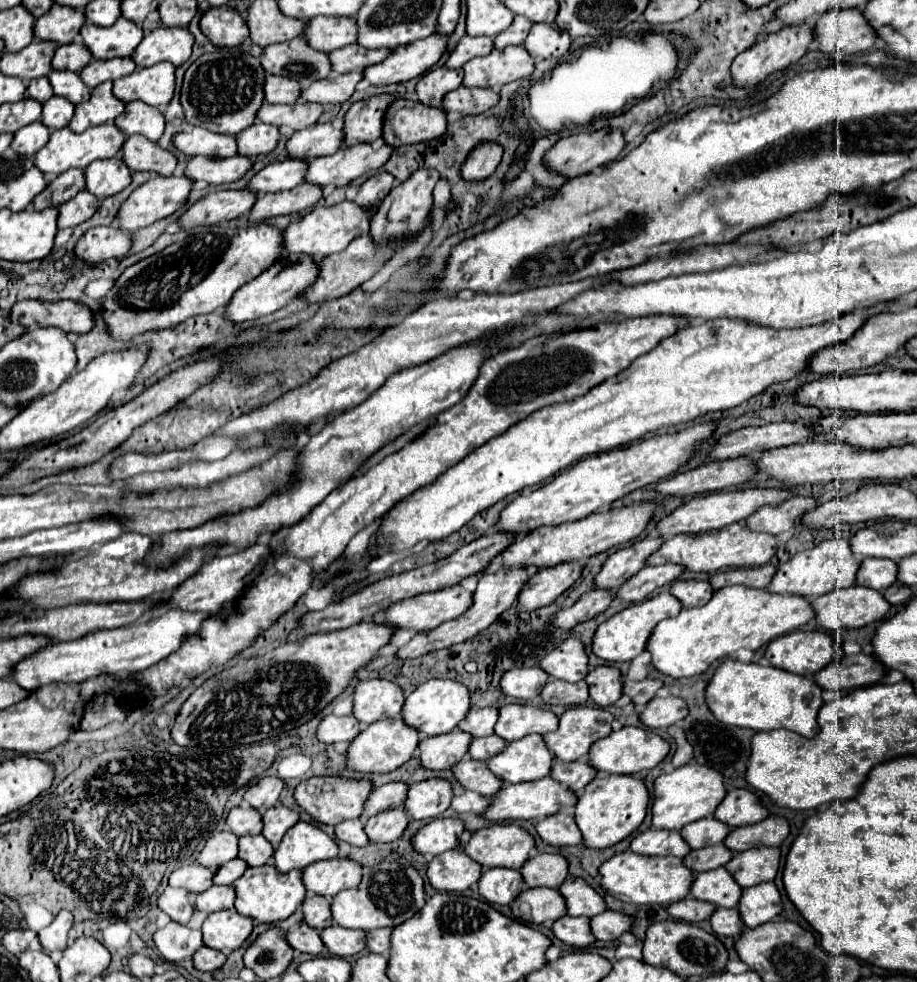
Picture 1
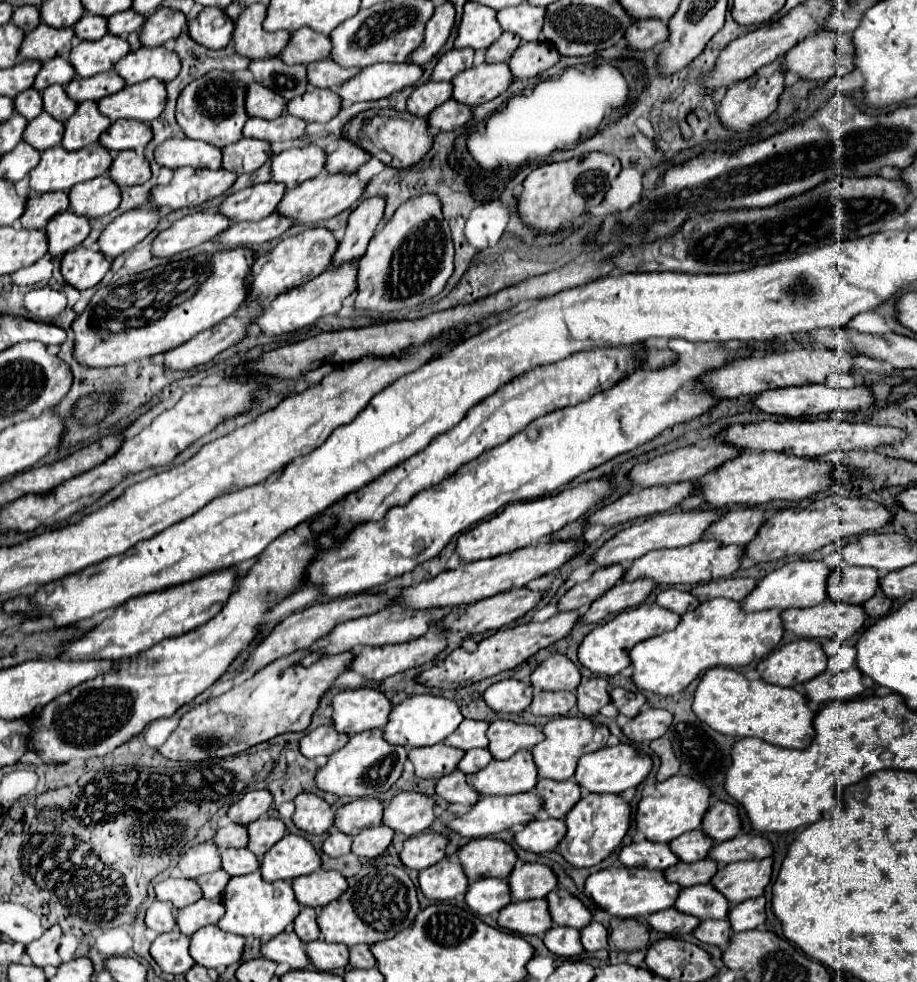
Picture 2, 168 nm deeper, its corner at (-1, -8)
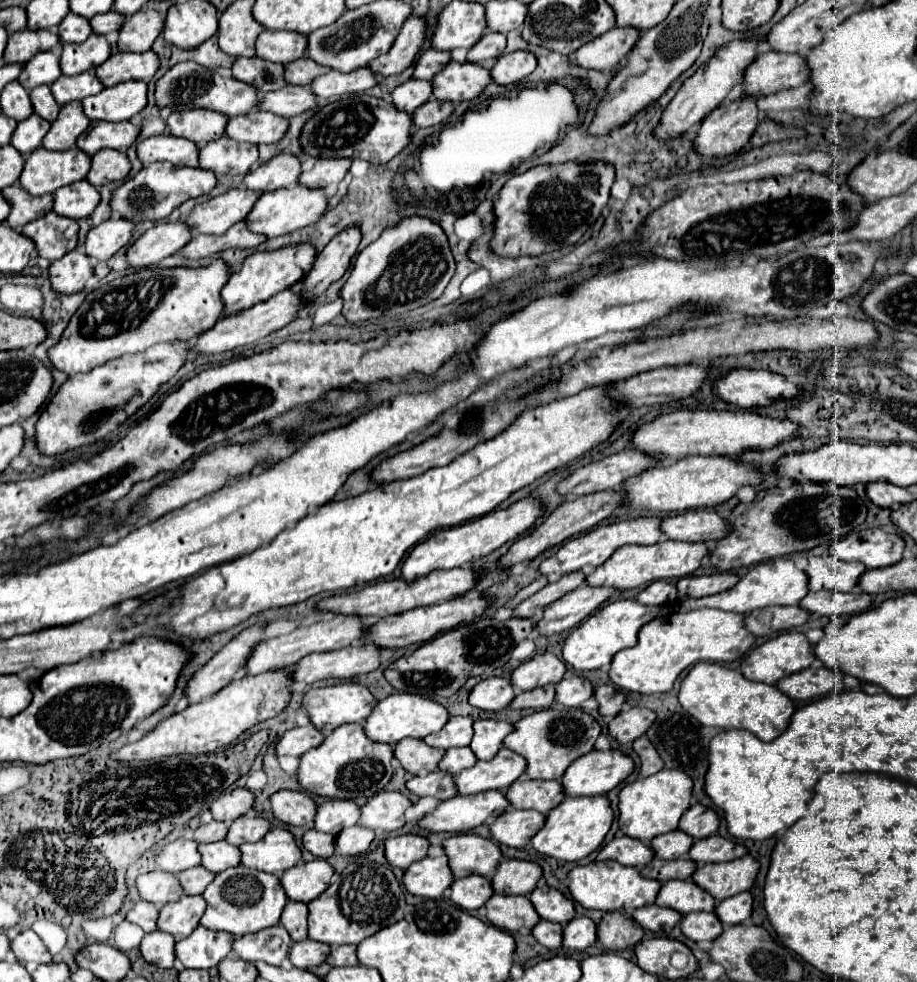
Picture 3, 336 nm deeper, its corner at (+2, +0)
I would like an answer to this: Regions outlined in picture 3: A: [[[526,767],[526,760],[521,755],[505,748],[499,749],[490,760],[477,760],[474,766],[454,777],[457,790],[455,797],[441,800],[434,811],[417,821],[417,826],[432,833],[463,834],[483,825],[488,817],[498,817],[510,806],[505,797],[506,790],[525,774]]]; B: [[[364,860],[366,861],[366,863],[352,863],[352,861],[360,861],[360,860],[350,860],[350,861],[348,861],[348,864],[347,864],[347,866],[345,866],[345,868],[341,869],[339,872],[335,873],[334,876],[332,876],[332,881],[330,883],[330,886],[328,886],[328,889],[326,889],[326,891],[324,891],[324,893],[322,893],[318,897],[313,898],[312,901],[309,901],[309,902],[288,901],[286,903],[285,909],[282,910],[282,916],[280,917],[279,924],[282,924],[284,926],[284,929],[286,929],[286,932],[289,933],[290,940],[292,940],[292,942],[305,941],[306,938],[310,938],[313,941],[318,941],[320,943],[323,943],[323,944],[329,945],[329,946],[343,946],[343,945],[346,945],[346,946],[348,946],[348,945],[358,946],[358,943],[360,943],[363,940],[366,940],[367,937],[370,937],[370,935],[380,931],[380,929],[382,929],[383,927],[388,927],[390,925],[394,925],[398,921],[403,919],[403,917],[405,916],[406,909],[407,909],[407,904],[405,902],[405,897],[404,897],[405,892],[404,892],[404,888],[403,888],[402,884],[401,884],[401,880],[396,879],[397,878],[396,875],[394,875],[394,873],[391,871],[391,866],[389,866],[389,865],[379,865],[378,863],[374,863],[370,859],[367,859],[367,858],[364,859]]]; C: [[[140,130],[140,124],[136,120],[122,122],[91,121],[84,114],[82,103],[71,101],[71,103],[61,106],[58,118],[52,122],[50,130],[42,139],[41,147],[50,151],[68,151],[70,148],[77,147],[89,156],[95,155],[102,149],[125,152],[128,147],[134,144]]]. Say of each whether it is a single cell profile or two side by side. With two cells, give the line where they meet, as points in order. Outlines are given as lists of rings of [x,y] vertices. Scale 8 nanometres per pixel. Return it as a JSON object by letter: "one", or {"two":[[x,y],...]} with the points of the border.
{"A":{"two":[[504,792],[502,790],[485,790],[471,794],[457,794]]},"B":{"two":[[307,902],[308,914],[306,922],[308,937]]},"C":{"two":[[91,121],[87,129],[75,141],[75,146]]}}

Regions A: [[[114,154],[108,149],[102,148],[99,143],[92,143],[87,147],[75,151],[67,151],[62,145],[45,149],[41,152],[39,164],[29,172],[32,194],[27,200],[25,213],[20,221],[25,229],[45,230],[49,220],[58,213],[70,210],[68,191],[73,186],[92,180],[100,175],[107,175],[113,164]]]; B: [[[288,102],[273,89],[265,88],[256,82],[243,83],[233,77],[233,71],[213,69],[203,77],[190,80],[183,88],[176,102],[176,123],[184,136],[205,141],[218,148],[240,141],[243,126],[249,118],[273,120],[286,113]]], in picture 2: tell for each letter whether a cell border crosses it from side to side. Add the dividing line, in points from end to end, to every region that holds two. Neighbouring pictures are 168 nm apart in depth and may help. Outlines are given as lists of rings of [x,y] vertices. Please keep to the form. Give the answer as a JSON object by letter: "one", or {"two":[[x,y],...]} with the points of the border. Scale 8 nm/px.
{"A":{"two":[[67,192],[48,191],[33,193]]},"B":{"two":[[248,85],[244,104],[245,111],[250,117]]}}

